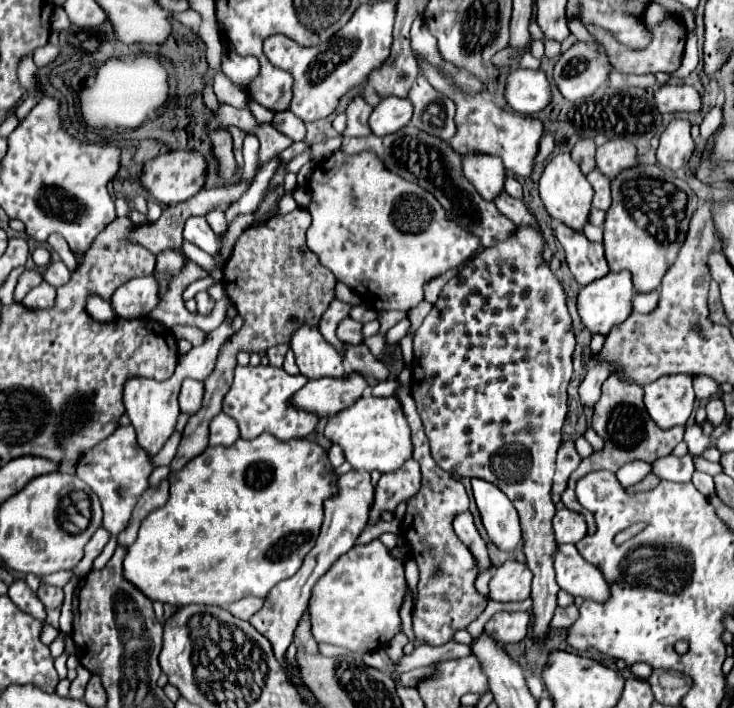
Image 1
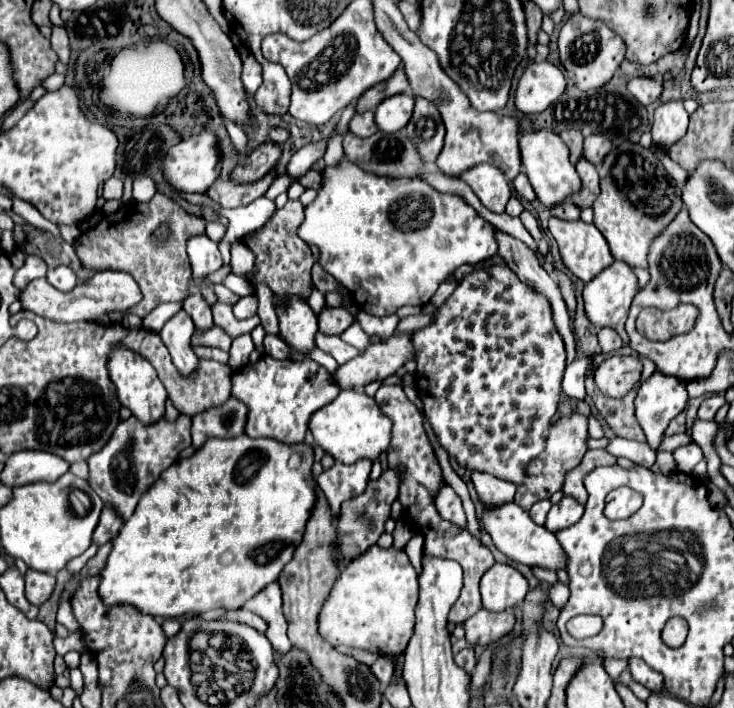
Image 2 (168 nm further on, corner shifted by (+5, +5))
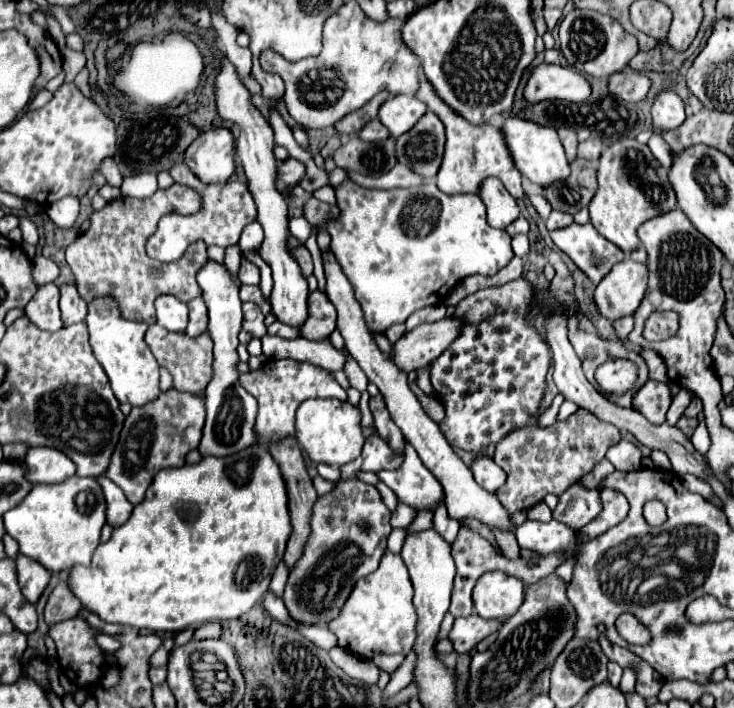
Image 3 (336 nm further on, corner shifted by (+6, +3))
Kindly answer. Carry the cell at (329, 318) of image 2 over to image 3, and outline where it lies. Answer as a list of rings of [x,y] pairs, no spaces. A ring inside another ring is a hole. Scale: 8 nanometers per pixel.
[[[320,290],[308,298],[308,322],[300,328],[306,340],[326,340],[336,330],[336,308]]]

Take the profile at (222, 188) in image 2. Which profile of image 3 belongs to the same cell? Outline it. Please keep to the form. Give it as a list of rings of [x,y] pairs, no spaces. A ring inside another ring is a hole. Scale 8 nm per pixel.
[[[184,164],[172,166],[170,176],[174,178],[174,182],[178,182],[178,184],[182,184],[182,186],[188,186],[188,188],[192,188],[194,192],[198,192],[198,196],[200,196],[200,200],[202,200],[202,208],[200,208],[196,214],[190,214],[190,216],[164,216],[164,218],[158,222],[158,230],[156,230],[156,232],[152,234],[152,238],[148,238],[148,242],[146,242],[146,254],[148,254],[150,258],[154,258],[154,260],[160,260],[160,262],[174,262],[174,260],[178,260],[178,258],[184,254],[184,250],[188,248],[188,244],[196,242],[198,238],[204,240],[206,244],[216,244],[216,246],[222,246],[222,248],[234,246],[234,244],[238,242],[238,238],[240,238],[242,228],[244,228],[246,224],[250,224],[250,222],[257,217],[257,207],[249,189],[246,188],[246,184],[245,191],[244,184],[242,185],[243,189],[240,183],[240,188],[238,188],[238,182],[202,184]]]

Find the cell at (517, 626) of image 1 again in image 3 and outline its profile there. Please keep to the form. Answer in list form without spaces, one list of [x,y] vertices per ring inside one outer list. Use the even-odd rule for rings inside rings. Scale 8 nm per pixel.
[[[472,614],[468,618],[456,618],[450,632],[450,638],[454,640],[454,650],[458,650],[460,654],[474,650],[478,642],[496,632],[500,626],[502,626],[500,620],[478,618],[478,614]]]

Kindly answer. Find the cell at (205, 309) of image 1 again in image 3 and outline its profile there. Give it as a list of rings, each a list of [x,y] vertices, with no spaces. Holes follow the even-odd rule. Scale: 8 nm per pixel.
[[[194,298],[192,302],[188,302],[188,310],[190,310],[190,322],[188,322],[186,334],[190,338],[196,338],[196,336],[208,332],[208,310],[204,306],[204,300]]]

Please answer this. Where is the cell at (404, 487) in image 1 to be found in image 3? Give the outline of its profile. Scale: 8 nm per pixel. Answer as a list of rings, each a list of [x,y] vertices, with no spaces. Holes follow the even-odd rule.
[[[354,478],[340,482],[340,486],[336,486],[330,494],[324,494],[318,498],[314,506],[314,514],[312,514],[312,534],[308,538],[308,544],[304,548],[300,562],[296,562],[294,570],[288,576],[288,584],[282,598],[292,618],[296,618],[302,624],[314,624],[314,626],[328,624],[332,618],[336,618],[344,600],[348,598],[348,592],[352,592],[352,586],[362,576],[376,570],[380,556],[386,550],[386,538],[392,532],[388,518],[390,518],[390,510],[384,504],[378,488]]]

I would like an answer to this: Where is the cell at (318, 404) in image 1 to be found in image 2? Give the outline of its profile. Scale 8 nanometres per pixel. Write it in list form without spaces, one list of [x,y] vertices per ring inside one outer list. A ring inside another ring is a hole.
[[[397,332],[389,340],[369,344],[369,348],[363,354],[339,366],[333,378],[343,390],[363,388],[373,380],[385,380],[387,376],[395,374],[399,368],[405,366],[407,360],[413,358],[415,348],[411,336]]]

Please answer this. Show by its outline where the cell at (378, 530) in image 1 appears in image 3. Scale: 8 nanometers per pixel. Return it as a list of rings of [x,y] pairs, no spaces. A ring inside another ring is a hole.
[[[286,438],[284,442],[278,442],[276,446],[268,446],[268,450],[272,452],[272,456],[280,462],[280,468],[282,468],[282,474],[284,474],[284,480],[286,480],[286,486],[288,486],[288,494],[290,494],[290,518],[292,518],[292,538],[288,540],[288,546],[286,546],[286,554],[284,554],[284,564],[288,566],[288,570],[294,568],[294,564],[300,560],[300,554],[304,552],[304,546],[310,538],[310,520],[312,520],[312,508],[318,500],[318,494],[312,486],[312,480],[306,472],[306,464],[304,464],[304,456],[302,456],[302,450],[298,446],[296,440],[290,440]]]

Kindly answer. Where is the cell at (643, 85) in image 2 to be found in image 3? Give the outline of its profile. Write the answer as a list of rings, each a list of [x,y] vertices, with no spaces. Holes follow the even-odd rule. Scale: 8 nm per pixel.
[[[624,70],[624,72],[616,72],[616,74],[608,76],[608,88],[620,100],[640,102],[646,98],[646,94],[650,90],[650,78],[640,72]]]

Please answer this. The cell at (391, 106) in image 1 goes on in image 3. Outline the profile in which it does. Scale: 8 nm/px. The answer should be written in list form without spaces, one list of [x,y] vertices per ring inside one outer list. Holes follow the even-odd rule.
[[[396,94],[394,98],[388,98],[378,112],[378,120],[388,128],[390,136],[398,138],[404,132],[408,132],[420,116],[426,112],[424,102],[420,102],[414,96],[406,94]]]

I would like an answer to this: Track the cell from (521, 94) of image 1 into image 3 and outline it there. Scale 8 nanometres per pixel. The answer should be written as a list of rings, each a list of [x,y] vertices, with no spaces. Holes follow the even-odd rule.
[[[538,64],[532,70],[530,80],[524,86],[524,98],[528,104],[542,100],[568,100],[580,102],[590,96],[588,80],[570,68],[560,64]]]

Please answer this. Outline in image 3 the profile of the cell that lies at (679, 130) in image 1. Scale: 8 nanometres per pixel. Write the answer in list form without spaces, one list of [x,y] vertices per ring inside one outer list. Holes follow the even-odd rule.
[[[670,90],[660,92],[652,106],[652,126],[656,130],[666,132],[666,130],[680,128],[684,120],[686,120],[684,102],[680,100],[680,96]]]

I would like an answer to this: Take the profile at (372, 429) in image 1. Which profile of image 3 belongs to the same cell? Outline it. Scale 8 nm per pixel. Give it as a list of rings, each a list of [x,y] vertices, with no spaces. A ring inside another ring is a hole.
[[[314,398],[300,404],[296,414],[296,440],[314,462],[342,466],[362,454],[366,436],[362,432],[360,406],[338,398]]]

